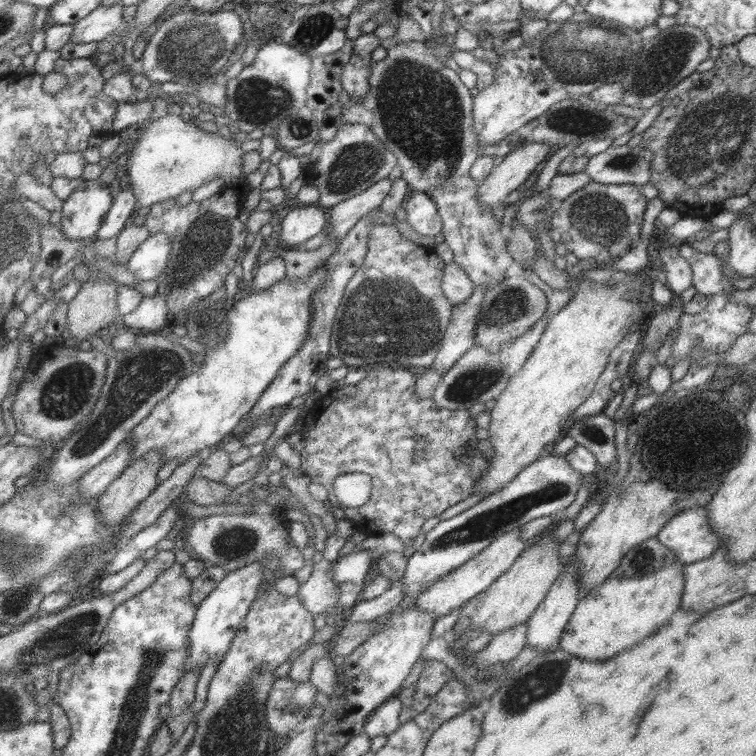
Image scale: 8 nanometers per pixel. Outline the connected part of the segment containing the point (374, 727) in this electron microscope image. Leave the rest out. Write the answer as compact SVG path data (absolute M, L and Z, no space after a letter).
M397 694L380 704L363 724L361 733L372 739L375 736L387 736L395 731L400 725L398 714L401 708L401 699Z

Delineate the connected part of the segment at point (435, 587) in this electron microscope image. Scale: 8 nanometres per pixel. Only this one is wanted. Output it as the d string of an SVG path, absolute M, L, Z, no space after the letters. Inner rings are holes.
M520 527L494 538L489 546L481 550L481 553L477 553L461 566L445 574L440 580L436 580L432 586L420 592L415 599L414 606L437 619L449 614L451 610L459 608L463 602L467 602L467 600L485 590L515 562L515 559L527 547L528 543L519 538L519 532Z

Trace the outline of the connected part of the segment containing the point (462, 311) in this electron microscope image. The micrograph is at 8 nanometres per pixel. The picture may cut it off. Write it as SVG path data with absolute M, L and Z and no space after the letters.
M485 282L479 286L474 285L473 292L469 294L467 300L453 305L449 323L430 368L439 370L442 375L445 374L455 364L455 360L459 360L463 353L475 344L477 311L487 287L489 286L485 286Z

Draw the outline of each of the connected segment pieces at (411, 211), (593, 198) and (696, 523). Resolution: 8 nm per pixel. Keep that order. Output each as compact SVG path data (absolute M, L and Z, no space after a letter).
M411 192L402 203L406 221L419 236L437 236L441 233L442 222L435 203L425 192Z
M591 181L567 196L565 200L558 202L549 221L549 235L553 242L566 246L566 251L574 254L576 258L595 260L599 268L605 268L613 264L637 242L645 206L647 202L641 195L640 186L635 184L605 185Z
M704 507L685 508L667 521L656 535L659 544L673 552L676 560L683 562L683 565L712 556L713 552L719 548L721 537L712 534L706 520L706 514L707 510Z

